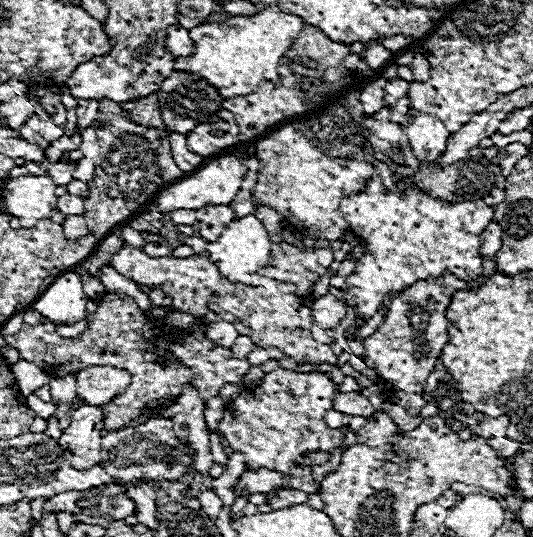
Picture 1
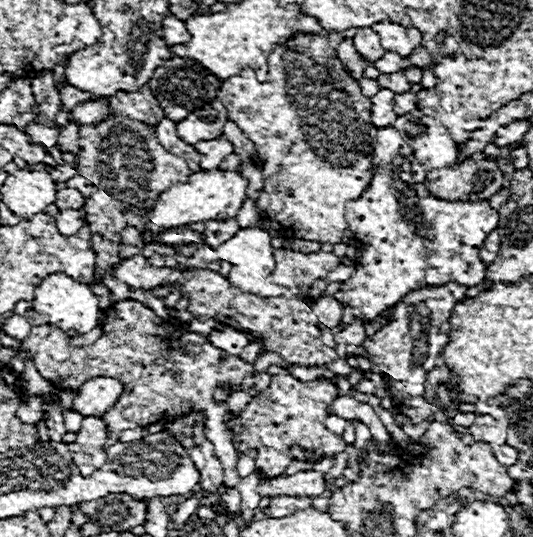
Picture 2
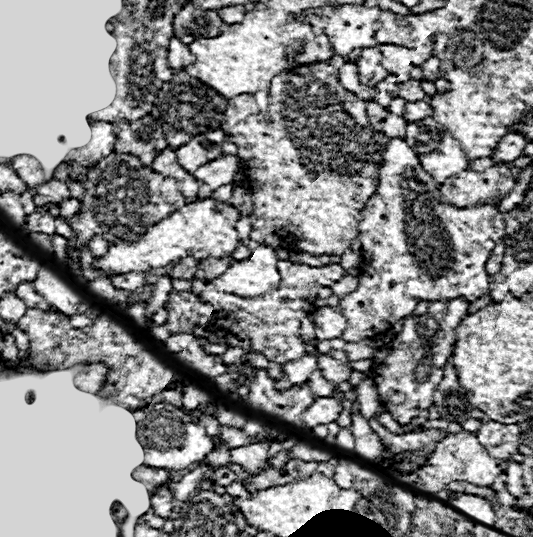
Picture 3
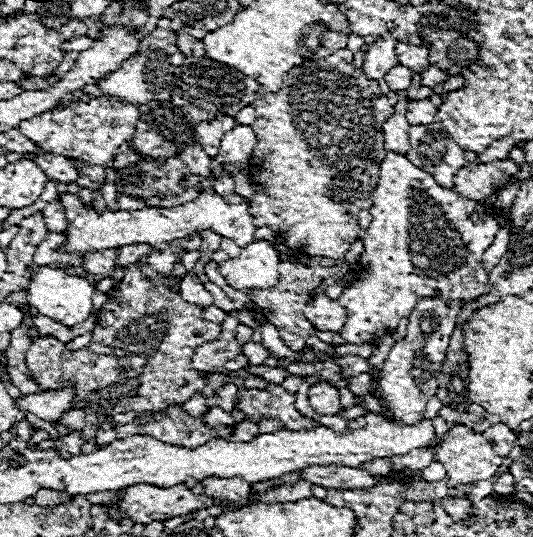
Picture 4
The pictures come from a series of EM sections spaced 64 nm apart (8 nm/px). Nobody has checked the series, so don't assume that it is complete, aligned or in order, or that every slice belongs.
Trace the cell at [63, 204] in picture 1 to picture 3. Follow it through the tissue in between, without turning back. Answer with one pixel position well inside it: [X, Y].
[41, 222]

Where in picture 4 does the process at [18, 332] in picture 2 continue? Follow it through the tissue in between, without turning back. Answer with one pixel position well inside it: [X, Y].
[4, 317]

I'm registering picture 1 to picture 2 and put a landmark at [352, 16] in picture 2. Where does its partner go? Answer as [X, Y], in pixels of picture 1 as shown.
[365, 31]

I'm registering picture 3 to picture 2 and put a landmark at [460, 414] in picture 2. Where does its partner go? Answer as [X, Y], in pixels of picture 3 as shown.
[469, 422]

